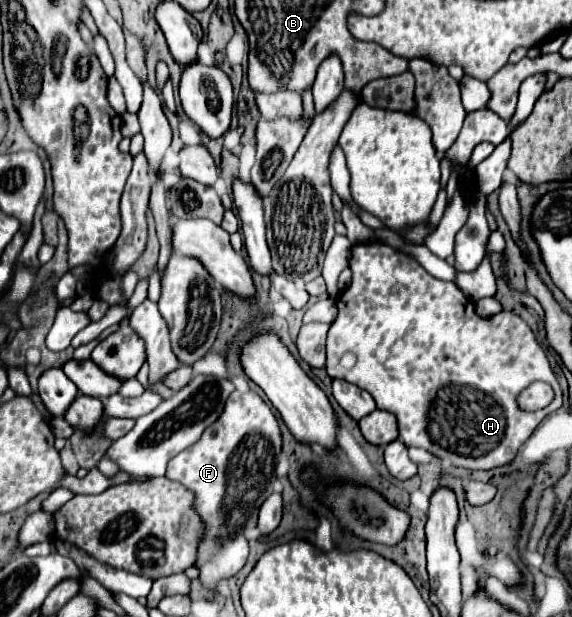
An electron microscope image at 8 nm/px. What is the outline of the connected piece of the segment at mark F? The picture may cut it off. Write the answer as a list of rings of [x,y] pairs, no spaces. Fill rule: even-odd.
[[[234,391],[220,419],[216,419],[192,447],[180,451],[168,463],[166,477],[180,481],[192,491],[192,509],[204,523],[194,565],[200,571],[198,579],[204,589],[216,593],[220,581],[228,581],[234,575],[232,567],[246,563],[248,539],[244,537],[244,525],[248,519],[258,519],[260,505],[274,491],[276,455],[280,447],[280,429],[270,407],[254,391]]]

